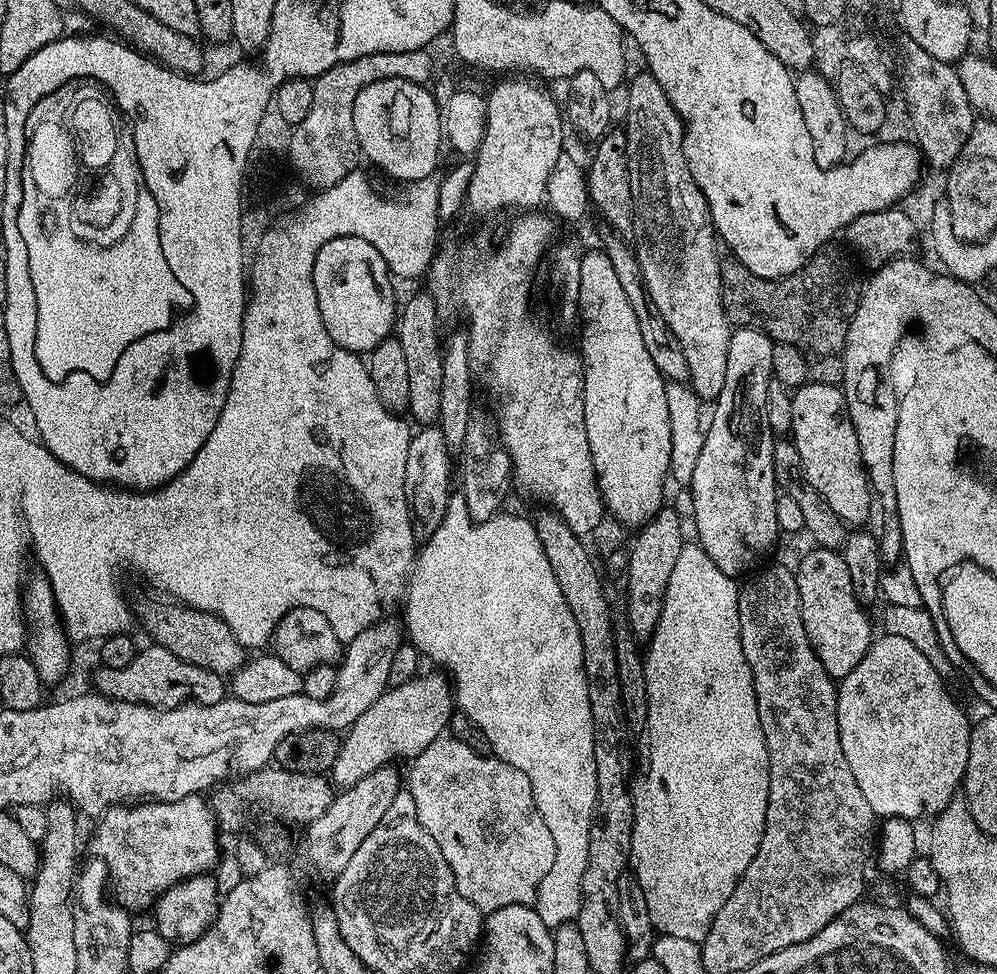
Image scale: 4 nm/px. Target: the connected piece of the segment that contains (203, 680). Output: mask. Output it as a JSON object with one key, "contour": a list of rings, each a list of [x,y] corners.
{"contour":[[[159,646],[141,647],[130,666],[122,670],[97,667],[95,691],[111,700],[125,700],[135,704],[145,704],[151,708],[173,708],[179,704],[213,704],[226,699],[226,680],[209,668],[194,666],[178,658],[170,650]]]}

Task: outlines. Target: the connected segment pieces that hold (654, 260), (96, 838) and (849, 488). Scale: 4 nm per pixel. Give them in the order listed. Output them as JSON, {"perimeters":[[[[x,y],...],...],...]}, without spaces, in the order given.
{"perimeters":[[[[641,70],[636,77],[629,79],[626,84],[628,88],[628,113],[624,116],[622,127],[628,136],[628,173],[630,174],[630,194],[632,195],[632,227],[630,236],[636,239],[634,251],[638,266],[641,267],[642,278],[645,282],[645,290],[648,291],[649,298],[652,299],[654,306],[658,306],[658,312],[665,319],[665,324],[671,332],[671,336],[678,346],[682,346],[683,357],[689,367],[687,383],[693,392],[704,402],[715,402],[718,394],[722,394],[722,385],[726,383],[726,350],[730,350],[730,338],[733,334],[733,327],[728,323],[724,307],[722,306],[722,282],[720,281],[720,261],[721,253],[716,253],[718,248],[718,237],[716,227],[712,225],[712,215],[708,209],[706,198],[702,190],[694,182],[690,170],[686,166],[686,154],[684,153],[684,122],[674,110],[672,103],[666,98],[666,92],[662,86],[658,86],[658,78],[654,78],[652,73]]],[[[200,794],[178,798],[174,802],[150,800],[136,802],[131,806],[109,808],[95,824],[91,855],[108,867],[110,892],[115,903],[132,914],[137,914],[136,912],[142,911],[143,908],[151,909],[156,899],[180,880],[211,873],[219,864],[222,855],[221,833],[218,831],[216,815],[212,812],[211,803]]],[[[805,382],[792,392],[790,439],[804,463],[804,476],[818,494],[849,526],[860,526],[874,512],[874,493],[862,466],[858,434],[848,414],[843,387]]]]}

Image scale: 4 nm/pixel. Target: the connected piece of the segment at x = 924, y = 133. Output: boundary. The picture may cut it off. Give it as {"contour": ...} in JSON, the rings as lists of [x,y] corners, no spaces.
{"contour":[[[905,39],[904,43],[904,57],[900,60],[900,72],[898,68],[898,76],[904,79],[904,100],[908,103],[908,116],[913,120],[914,123],[920,124],[920,129],[916,132],[916,137],[914,137],[915,143],[920,149],[920,155],[923,159],[934,168],[941,168],[941,170],[947,170],[951,168],[952,164],[955,163],[956,159],[960,154],[962,154],[962,148],[966,146],[966,138],[970,138],[970,130],[976,124],[978,119],[977,113],[972,107],[970,98],[966,98],[966,86],[962,86],[962,82],[958,78],[956,73],[956,68],[953,65],[947,64],[946,62],[938,62],[938,58],[933,58],[932,55],[926,54],[926,50],[922,50],[922,46],[918,46],[913,42],[913,40]]]}

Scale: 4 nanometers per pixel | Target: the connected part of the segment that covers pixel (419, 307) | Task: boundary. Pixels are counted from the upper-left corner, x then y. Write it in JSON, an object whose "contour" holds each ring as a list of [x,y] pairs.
{"contour":[[[421,290],[417,296],[403,301],[395,321],[395,339],[402,342],[402,351],[409,372],[409,397],[407,411],[412,414],[411,419],[420,426],[430,426],[437,423],[440,414],[442,395],[442,364],[444,349],[440,340],[440,319],[442,313],[436,307],[436,299],[431,292]]]}

